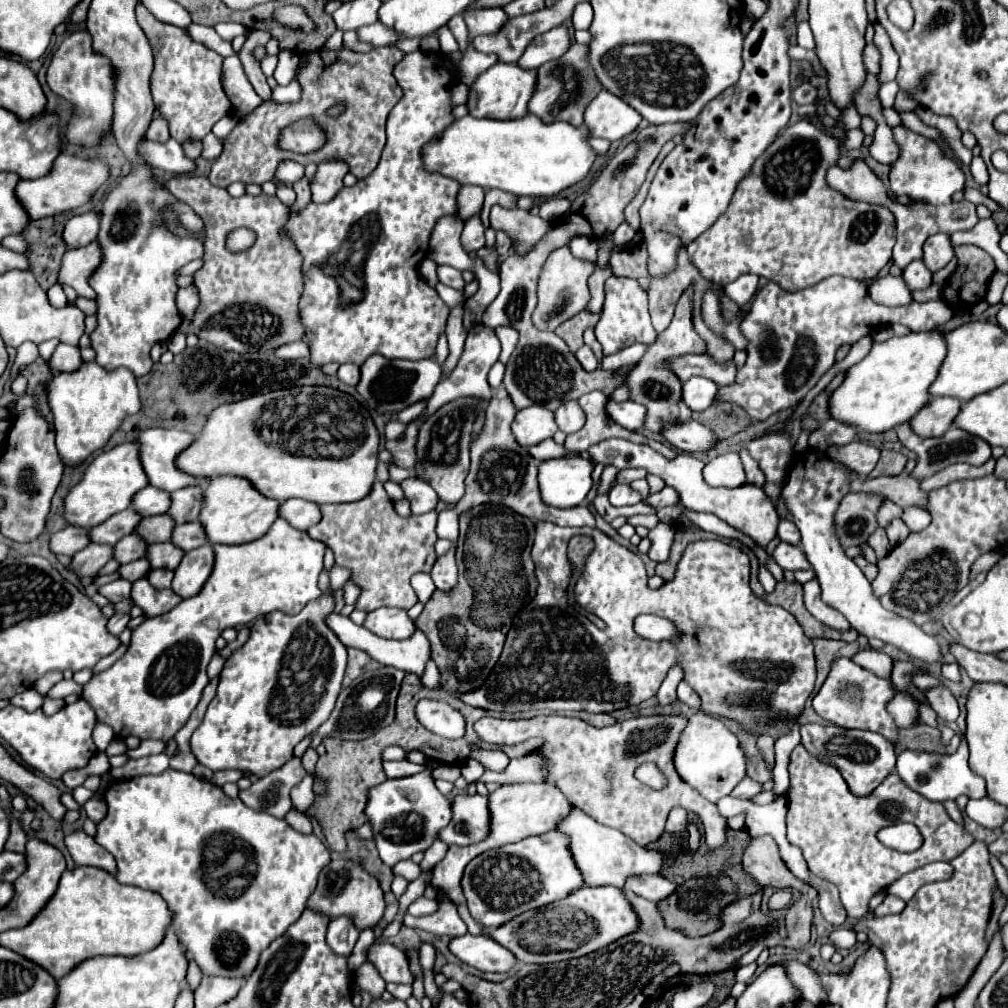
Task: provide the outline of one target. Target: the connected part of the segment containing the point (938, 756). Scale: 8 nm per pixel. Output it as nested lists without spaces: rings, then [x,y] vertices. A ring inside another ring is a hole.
[[[960,743],[958,751],[952,755],[946,753],[928,753],[928,751],[900,751],[896,763],[898,775],[908,783],[910,789],[918,791],[930,801],[954,801],[960,795],[968,795],[970,799],[980,799],[986,795],[986,783],[968,767],[968,745]]]

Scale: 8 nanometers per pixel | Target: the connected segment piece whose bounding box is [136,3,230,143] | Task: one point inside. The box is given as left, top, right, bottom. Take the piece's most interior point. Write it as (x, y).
(185, 84)

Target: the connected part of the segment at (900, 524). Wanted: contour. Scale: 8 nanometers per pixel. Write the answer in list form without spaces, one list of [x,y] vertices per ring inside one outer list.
[[[894,519],[894,521],[892,521],[892,525],[890,525],[890,527],[886,527],[886,531],[888,531],[888,539],[890,539],[890,543],[892,543],[892,545],[898,545],[898,543],[900,543],[900,541],[904,541],[904,539],[908,537],[908,533],[910,533],[902,519]]]

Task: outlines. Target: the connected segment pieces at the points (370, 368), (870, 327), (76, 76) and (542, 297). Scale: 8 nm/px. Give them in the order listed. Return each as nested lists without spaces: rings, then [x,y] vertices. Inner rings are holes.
[[[372,355],[362,365],[362,379],[358,383],[358,393],[364,397],[366,407],[378,413],[398,413],[404,407],[428,399],[434,387],[440,383],[442,367],[436,359],[406,361],[406,359],[384,359],[382,355]]]
[[[828,277],[804,291],[784,291],[776,283],[766,283],[752,299],[748,313],[740,323],[746,337],[748,361],[738,369],[736,383],[720,387],[718,401],[732,401],[746,409],[756,421],[766,421],[780,409],[796,407],[820,377],[834,365],[836,349],[844,343],[856,343],[878,327],[906,325],[910,331],[930,331],[942,327],[954,317],[954,311],[942,301],[912,301],[908,307],[884,307],[872,301],[868,285],[850,277]]]
[[[76,31],[62,41],[62,45],[52,57],[46,79],[54,93],[58,93],[60,97],[64,97],[76,107],[76,117],[68,125],[66,139],[72,143],[82,143],[90,147],[98,145],[104,133],[108,131],[112,123],[112,115],[114,115],[114,107],[112,107],[114,69],[112,69],[112,63],[104,55],[94,53],[88,31]]]
[[[558,247],[554,249],[542,271],[540,271],[540,279],[538,279],[538,305],[534,311],[534,325],[542,331],[554,331],[560,323],[564,323],[564,319],[570,319],[572,315],[580,313],[588,301],[590,301],[590,293],[588,289],[588,277],[594,273],[594,265],[590,261],[575,258],[568,247]]]

